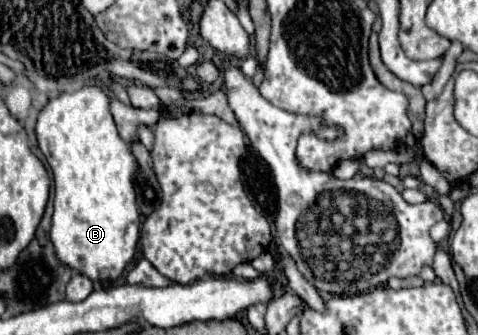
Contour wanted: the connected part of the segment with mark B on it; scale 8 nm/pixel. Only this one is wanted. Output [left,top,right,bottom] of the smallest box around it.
[36,86,140,282]

